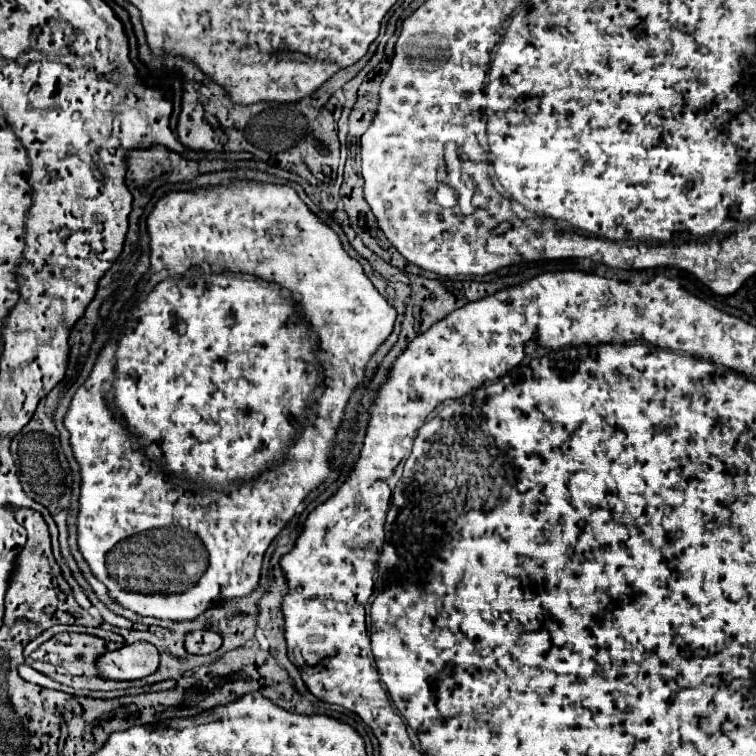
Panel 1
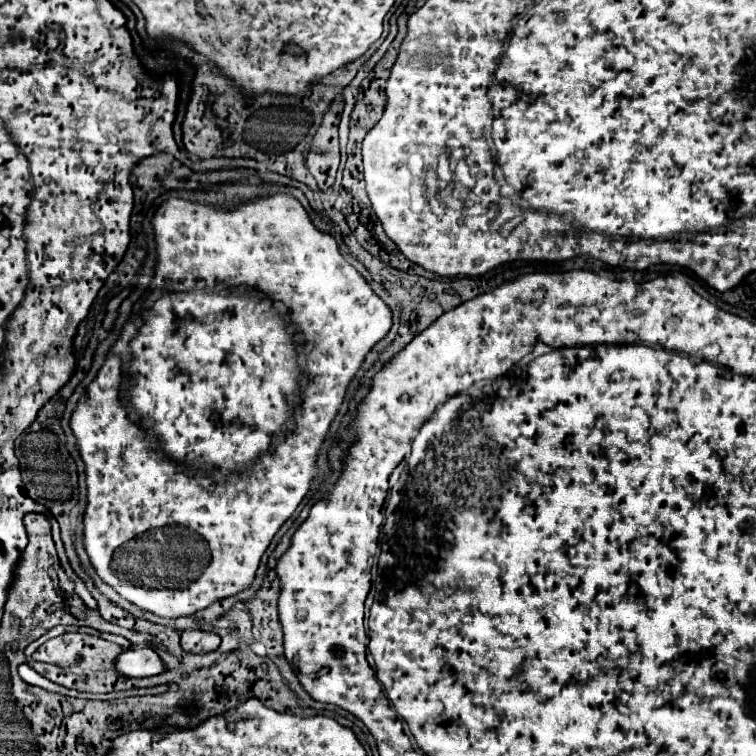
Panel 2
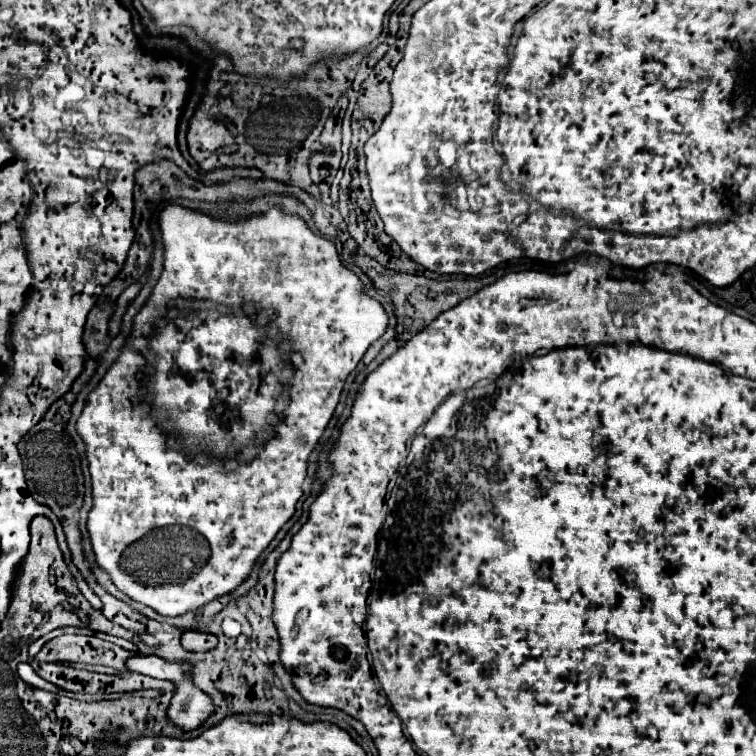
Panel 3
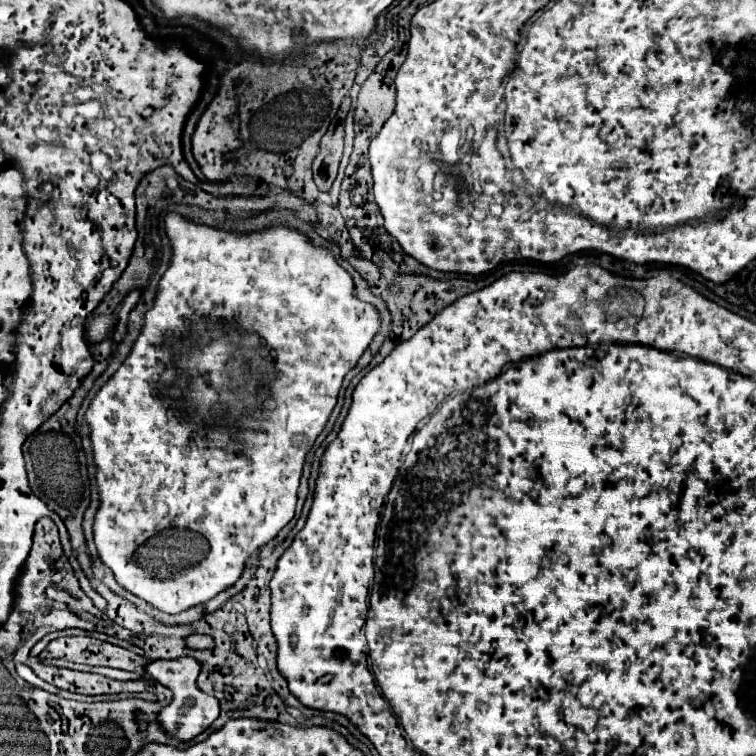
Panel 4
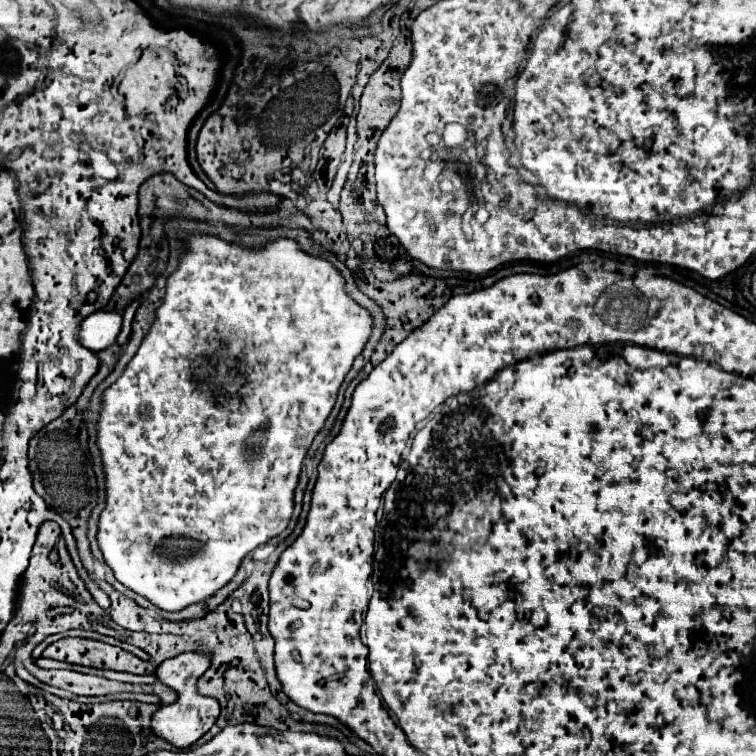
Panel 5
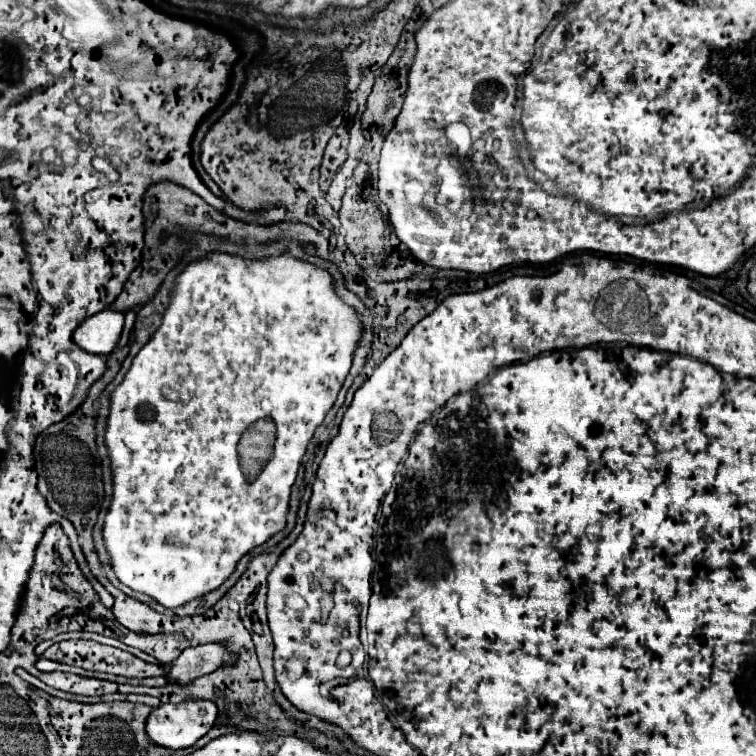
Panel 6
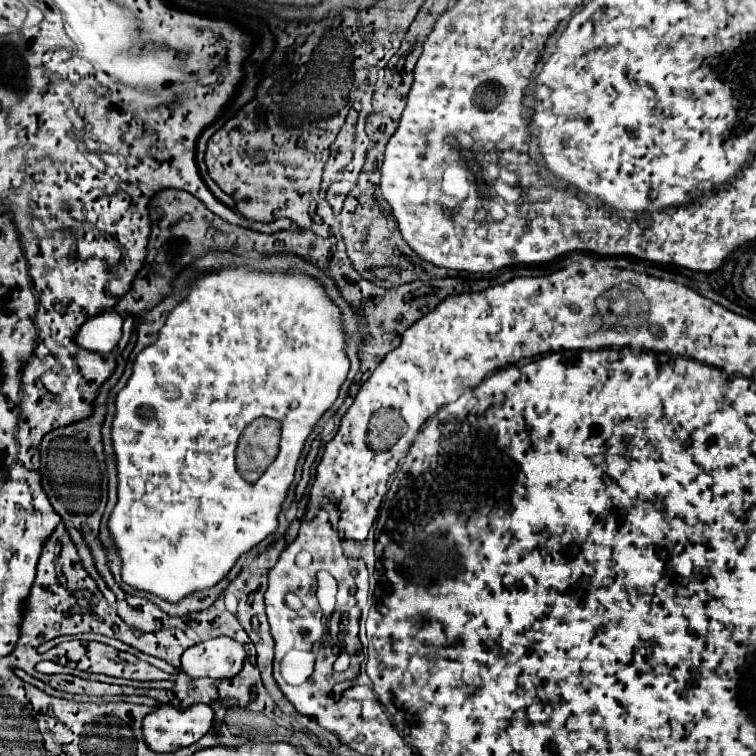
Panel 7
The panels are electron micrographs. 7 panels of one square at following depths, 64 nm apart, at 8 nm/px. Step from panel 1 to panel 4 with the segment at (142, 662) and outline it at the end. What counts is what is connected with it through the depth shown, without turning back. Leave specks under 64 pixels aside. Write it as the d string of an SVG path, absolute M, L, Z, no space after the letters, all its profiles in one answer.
M182 656L182 658L174 658L174 660L156 660L156 662L150 662L146 666L146 674L168 686L173 692L173 699L171 703L160 710L160 726L166 734L178 738L180 742L190 742L192 738L196 738L198 734L202 734L206 728L212 726L212 722L218 718L220 714L220 704L214 696L208 696L204 694L198 686L196 686L196 678L202 670L202 664L196 660L196 658L188 658L188 656Z

